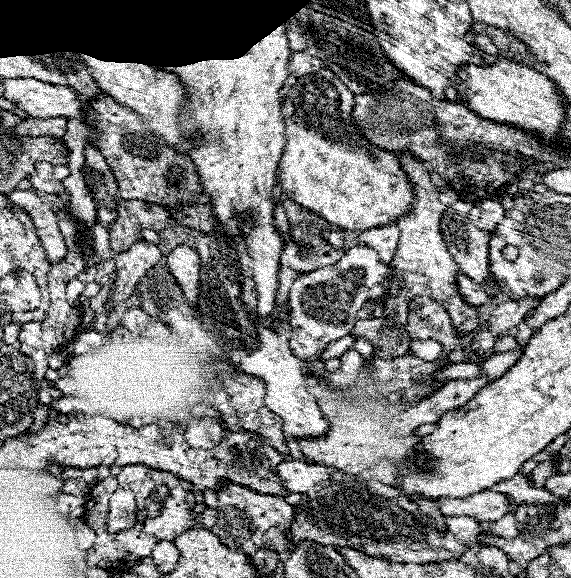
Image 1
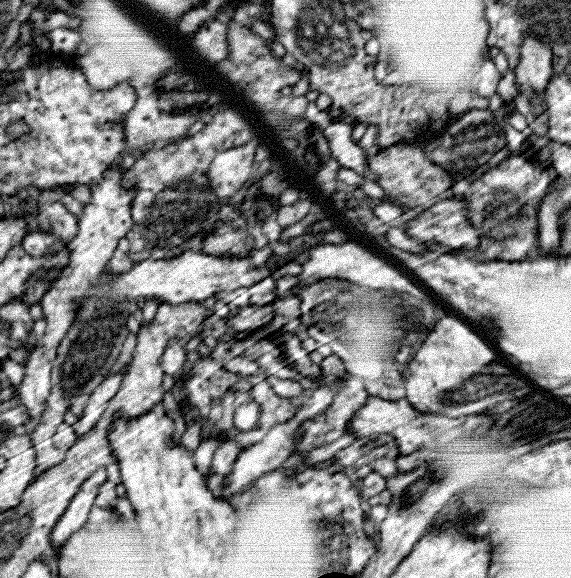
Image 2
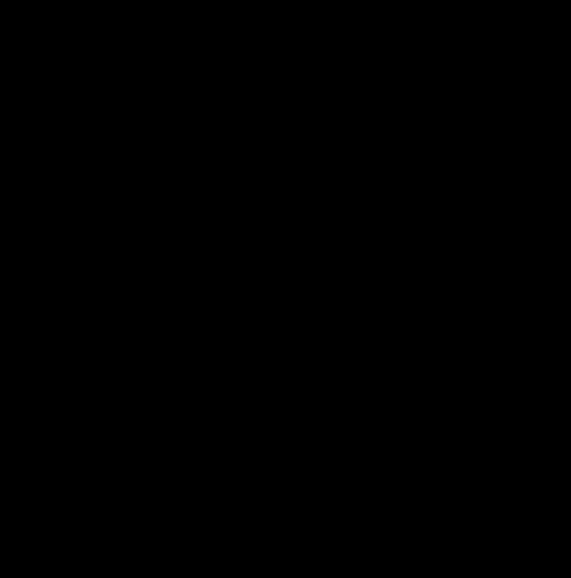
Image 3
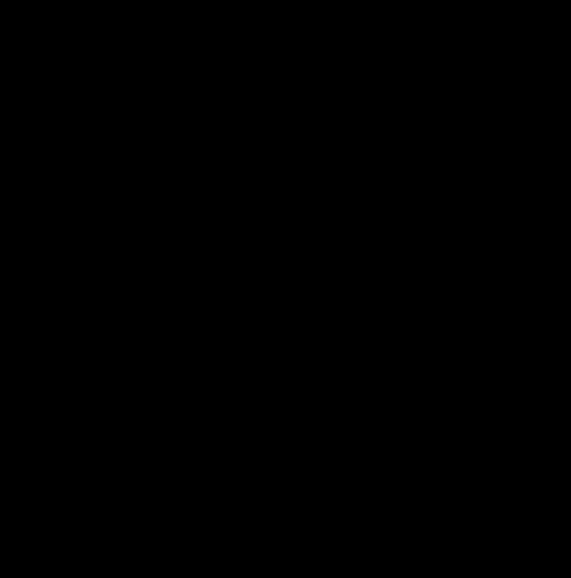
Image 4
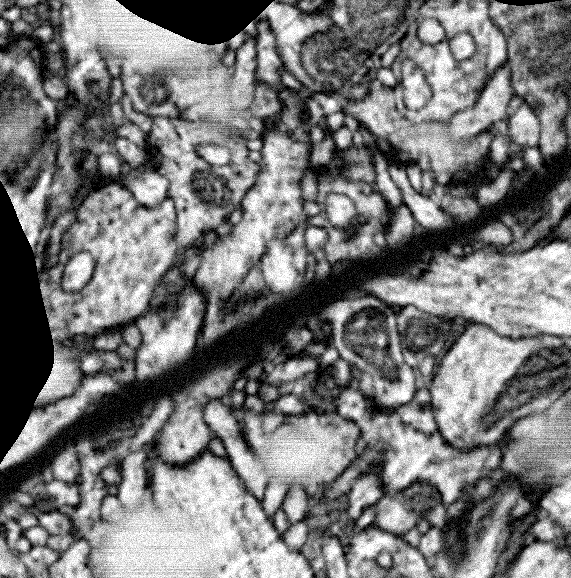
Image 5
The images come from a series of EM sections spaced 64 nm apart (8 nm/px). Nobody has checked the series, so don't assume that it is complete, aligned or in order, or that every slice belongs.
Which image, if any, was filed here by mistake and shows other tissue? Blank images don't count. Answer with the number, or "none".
none

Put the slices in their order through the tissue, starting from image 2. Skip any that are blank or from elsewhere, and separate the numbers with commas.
2, 5, 1

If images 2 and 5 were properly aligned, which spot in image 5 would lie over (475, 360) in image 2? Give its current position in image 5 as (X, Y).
(501, 369)

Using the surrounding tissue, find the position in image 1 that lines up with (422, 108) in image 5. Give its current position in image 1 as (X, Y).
(38, 284)

